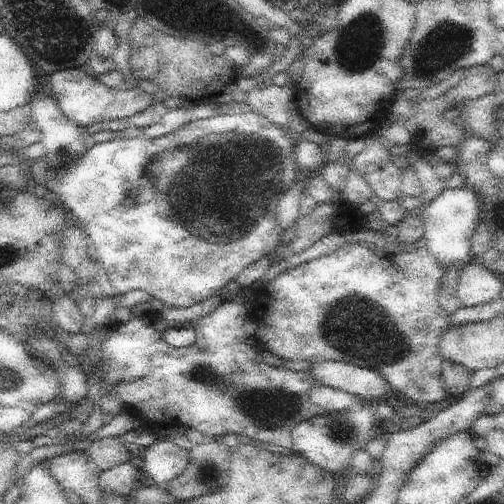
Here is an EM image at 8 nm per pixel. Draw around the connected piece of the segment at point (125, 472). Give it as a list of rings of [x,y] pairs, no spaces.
[[[135,460],[106,469],[99,478],[100,488],[104,493],[130,497],[138,484],[139,473],[139,463]]]

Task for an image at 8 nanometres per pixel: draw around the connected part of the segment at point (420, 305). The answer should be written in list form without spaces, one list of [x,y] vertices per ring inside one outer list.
[[[345,243],[332,254],[322,255],[293,269],[286,270],[251,297],[251,308],[248,310],[249,319],[258,326],[254,338],[264,344],[264,349],[277,354],[284,360],[308,360],[308,362],[312,363],[344,361],[348,364],[352,363],[359,367],[378,371],[389,382],[393,391],[402,392],[412,402],[412,405],[419,404],[425,407],[433,407],[448,396],[443,385],[441,373],[442,363],[445,358],[439,349],[440,339],[449,329],[451,322],[451,315],[438,302],[438,295],[445,274],[445,268],[439,265],[437,258],[423,244],[411,247],[407,252],[405,251],[399,255],[392,254],[391,256],[386,255],[380,258],[366,246],[361,246],[359,243]]]

